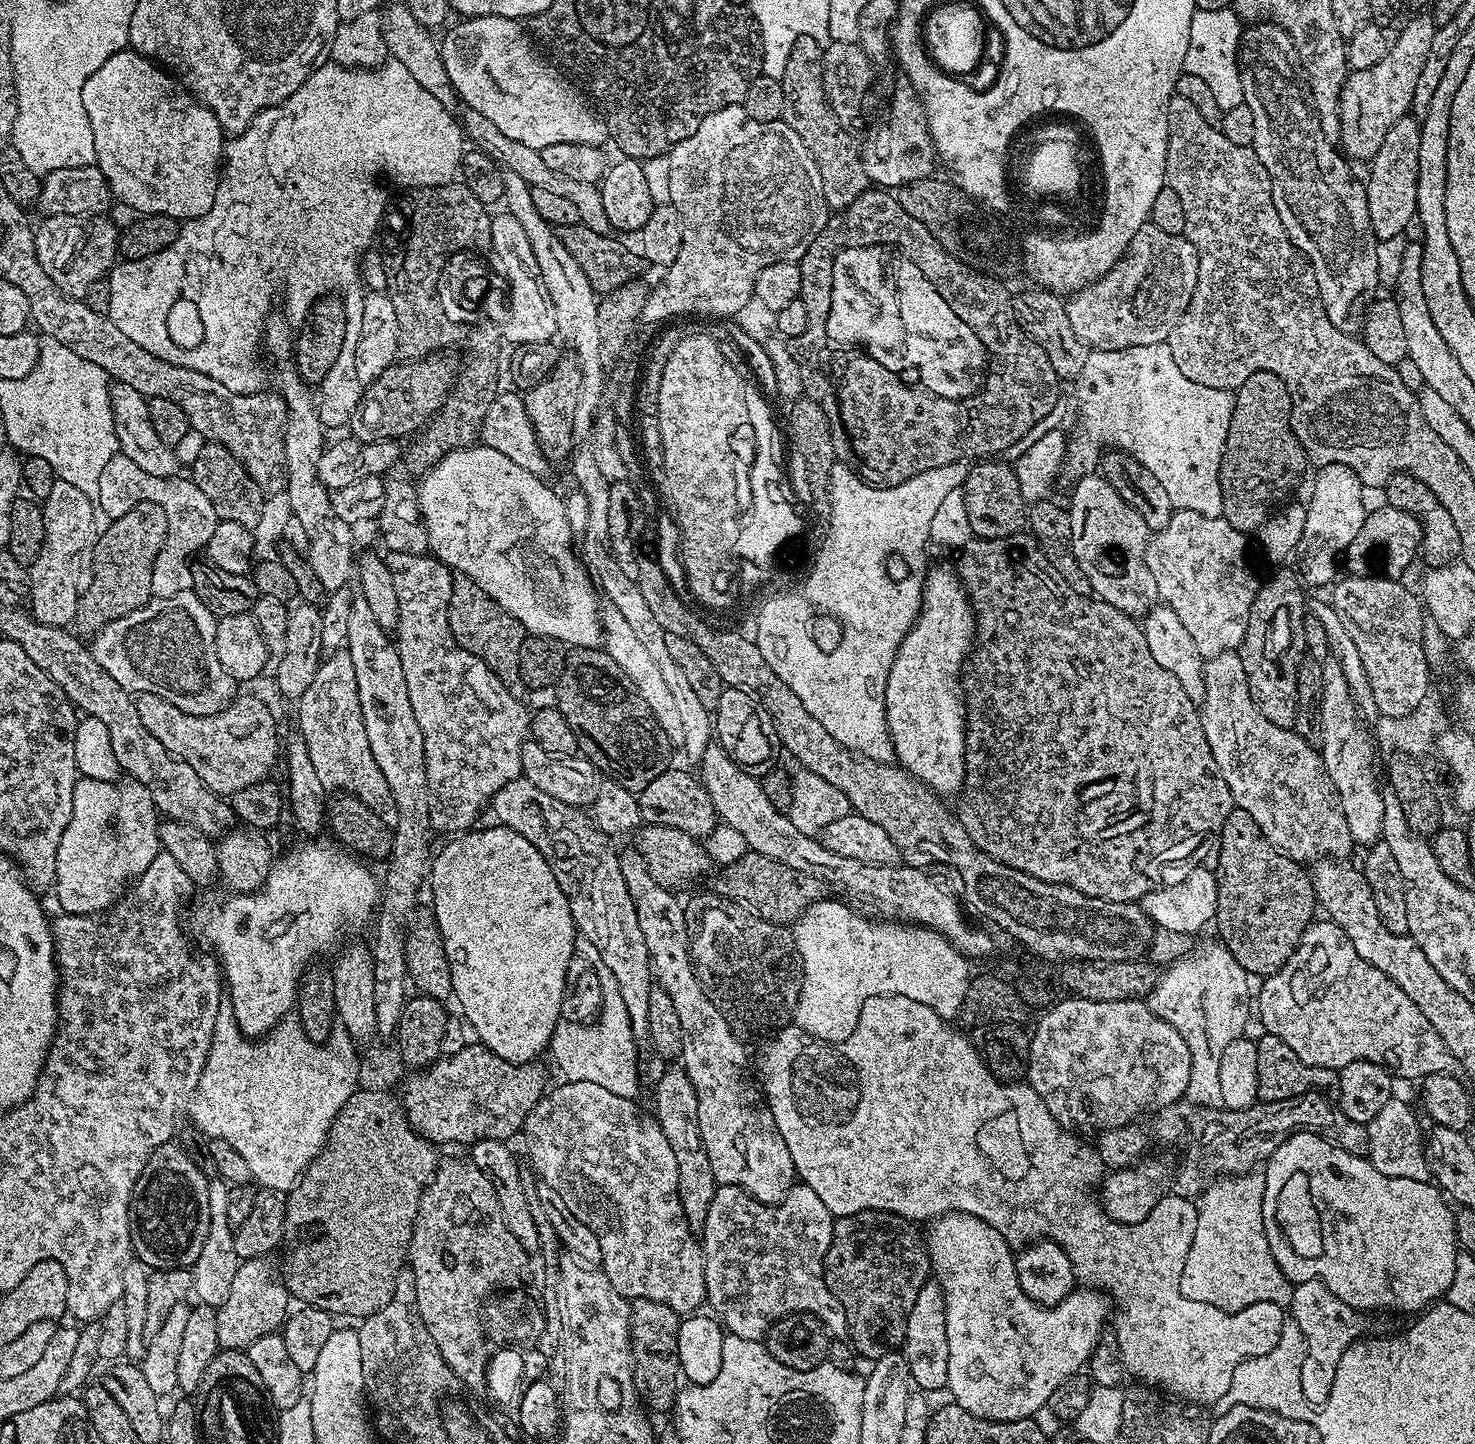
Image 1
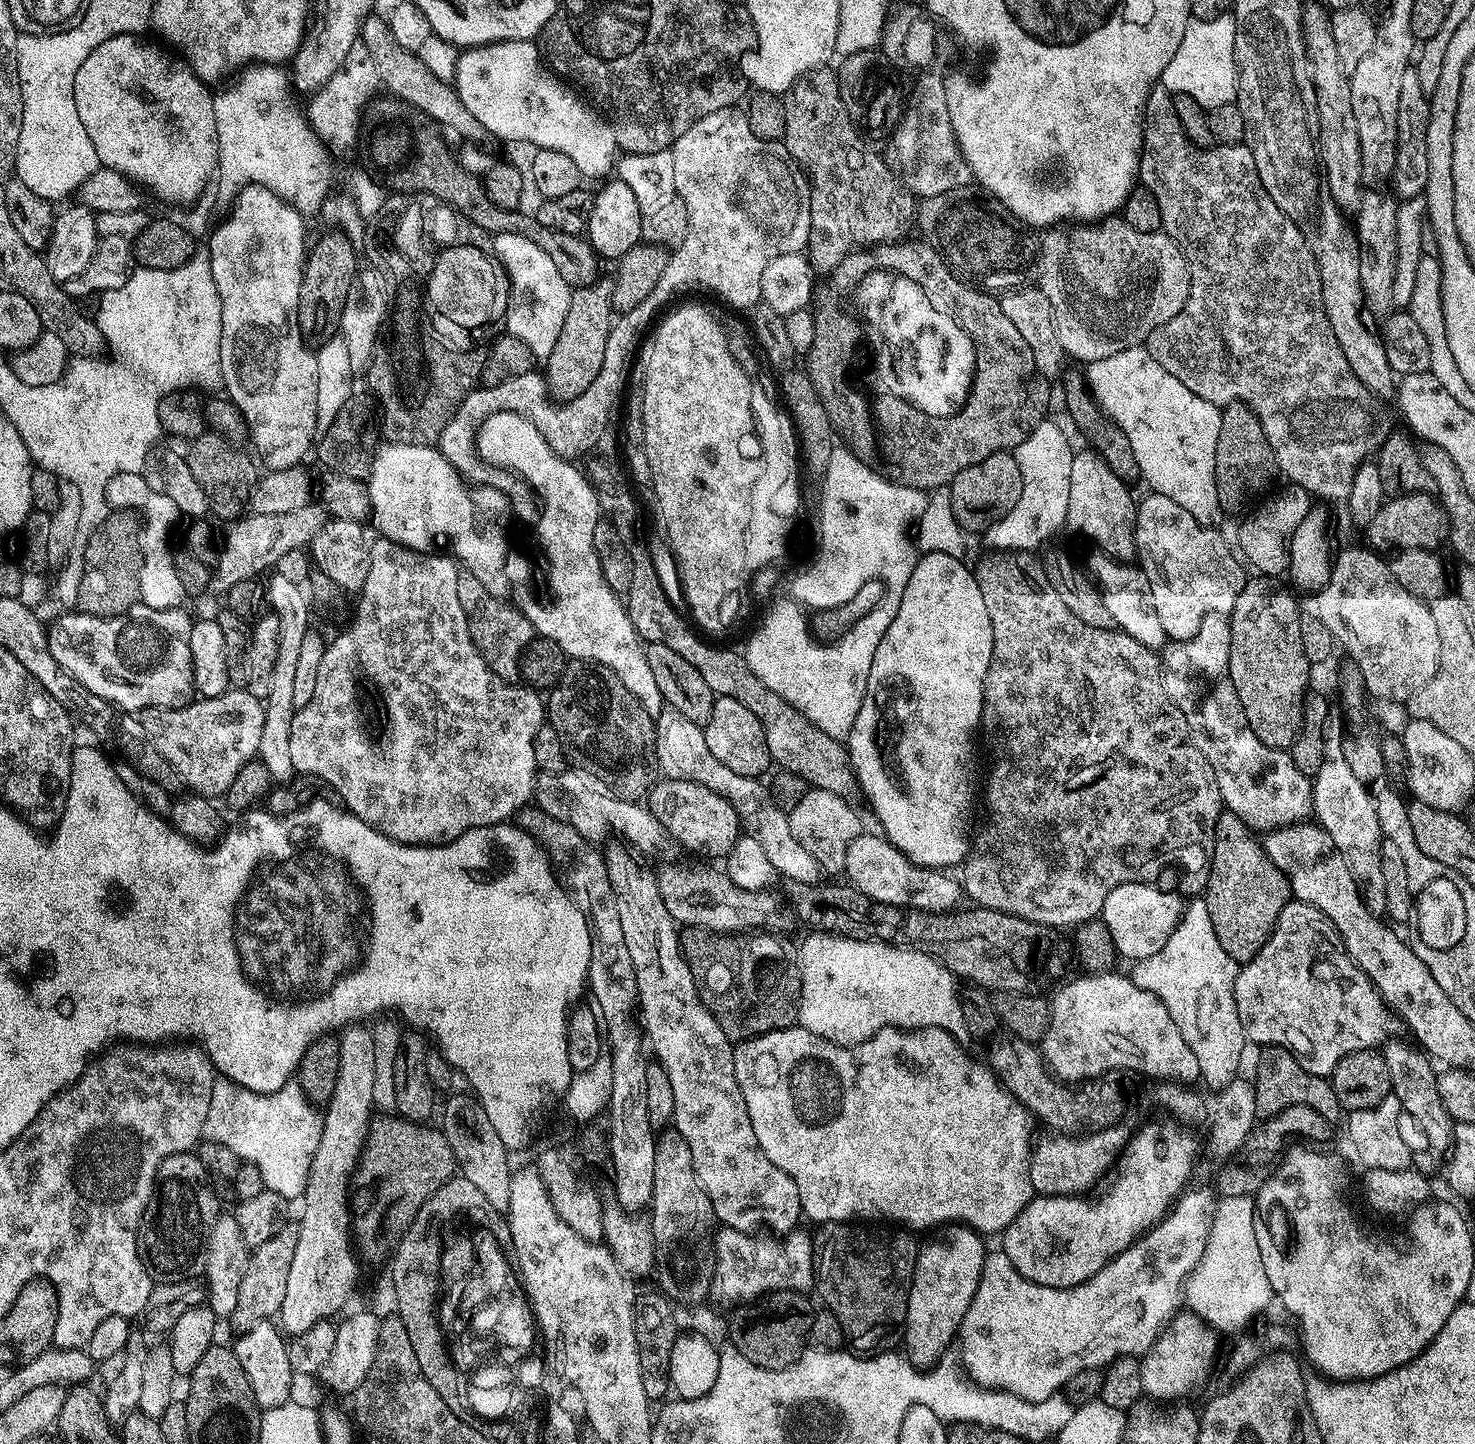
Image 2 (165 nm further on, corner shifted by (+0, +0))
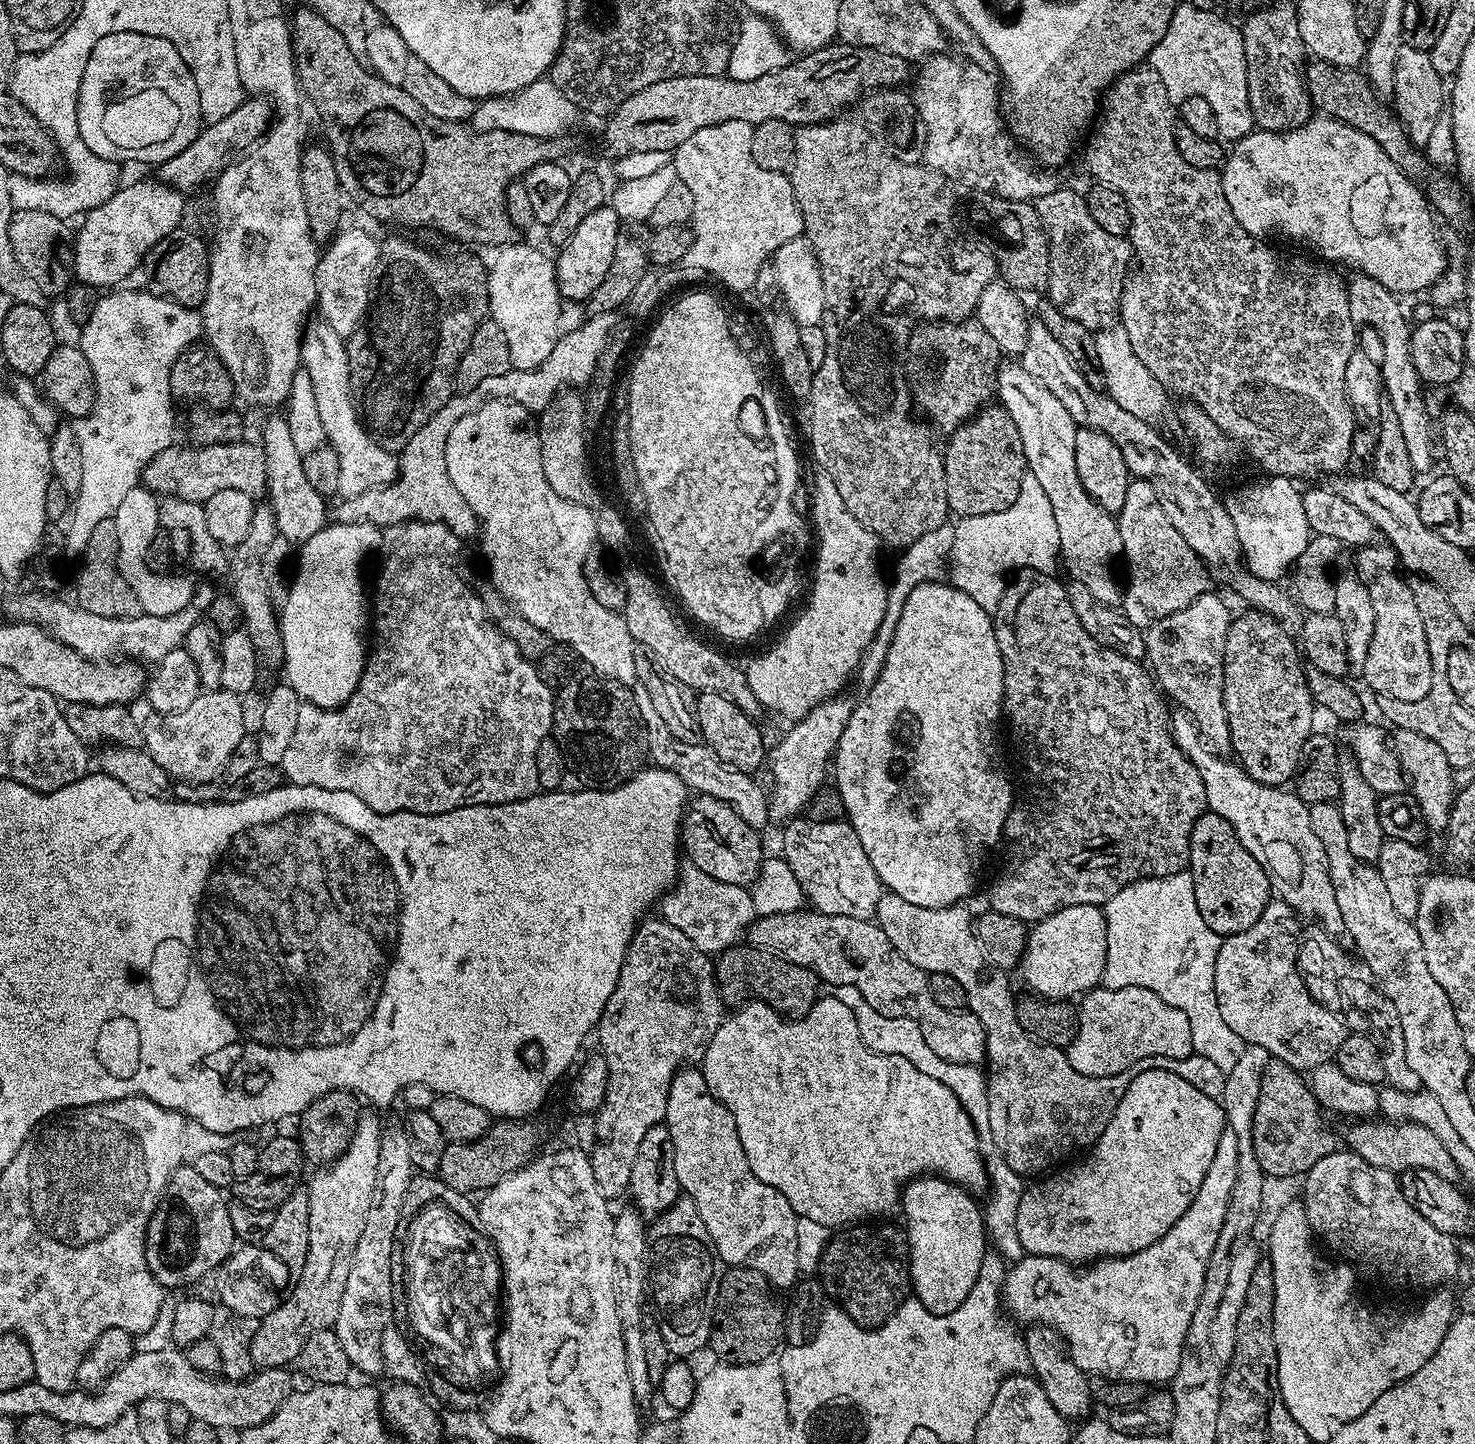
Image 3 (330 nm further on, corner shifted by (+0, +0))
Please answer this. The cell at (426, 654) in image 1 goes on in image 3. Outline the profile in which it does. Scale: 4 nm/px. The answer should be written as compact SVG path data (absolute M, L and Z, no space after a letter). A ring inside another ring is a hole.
M407 520L401 524L395 524L389 528L383 529L384 540L380 544L378 559L380 559L380 577L377 578L376 584L374 580L374 647L369 651L368 659L364 662L364 673L358 682L358 686L354 690L354 694L350 694L350 698L341 708L319 708L313 704L301 703L298 710L298 726L295 727L294 738L290 741L290 746L286 749L279 764L283 772L283 779L289 784L297 784L298 786L318 786L322 790L346 790L346 794L354 794L354 798L362 798L362 802L366 802L366 806L370 806L370 810L375 812L413 812L414 814L426 814L433 816L434 814L446 814L450 810L461 808L468 805L502 805L506 802L522 801L531 796L535 796L541 791L538 782L538 766L537 754L538 746L543 740L549 739L552 731L552 705L554 703L554 692L542 682L539 677L537 665L527 658L518 650L518 646L514 646L514 642L505 633L497 630L488 621L488 616L484 613L484 604L468 589L466 581L460 577L460 572L456 569L456 560L452 556L456 556L460 552L461 537L455 536L446 525L436 522L426 522L425 520Z

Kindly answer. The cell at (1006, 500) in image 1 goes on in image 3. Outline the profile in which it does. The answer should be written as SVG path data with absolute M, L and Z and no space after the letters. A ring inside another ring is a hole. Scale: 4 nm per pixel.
M1003 406L992 407L981 408L972 419L955 428L947 437L948 445L942 448L948 510L960 518L994 514L1009 508L1018 498L1022 478L1028 472L1014 418L1010 418Z

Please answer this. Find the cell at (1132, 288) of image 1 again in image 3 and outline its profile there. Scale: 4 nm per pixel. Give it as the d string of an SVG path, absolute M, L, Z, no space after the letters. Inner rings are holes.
M1067 186L1042 194L1034 207L1050 246L1047 299L1058 306L1066 318L1074 318L1074 322L1082 322L1082 326L1093 330L1105 327L1120 306L1120 295L1134 260L1131 244L1125 237L1106 234L1106 230L1094 222L1087 199Z

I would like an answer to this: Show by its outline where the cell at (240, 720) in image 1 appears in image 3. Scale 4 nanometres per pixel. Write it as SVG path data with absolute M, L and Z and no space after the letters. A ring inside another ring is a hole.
M204 690L198 698L194 698L194 702L190 702L190 706L186 706L186 710L171 712L168 716L149 715L148 724L146 720L142 728L143 751L148 752L150 758L154 758L154 762L158 762L158 766L162 766L162 770L166 770L166 774L171 776L173 781L184 781L190 784L215 781L223 773L230 754L234 754L234 746L238 746L238 742L242 742L246 734L244 704L240 700L243 699L235 692Z

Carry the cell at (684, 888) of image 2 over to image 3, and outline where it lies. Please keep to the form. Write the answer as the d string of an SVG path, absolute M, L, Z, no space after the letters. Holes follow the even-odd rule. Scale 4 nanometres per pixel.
M815 910L770 914L752 921L746 940L751 947L782 954L785 960L810 970L817 981L825 980L840 988L857 988L876 1016L914 1022L942 1056L969 1060L979 1066L985 1063L986 1030L982 1022L978 1022L973 1012L947 1012L938 1006L930 990L929 973L914 966L914 962L906 962L879 924L872 920L842 918Z

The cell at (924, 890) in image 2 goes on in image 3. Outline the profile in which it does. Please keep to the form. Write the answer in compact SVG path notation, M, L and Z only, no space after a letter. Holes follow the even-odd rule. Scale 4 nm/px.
M885 891L876 907L874 920L906 962L914 962L914 966L929 974L937 972L953 976L962 985L967 1011L973 1012L986 1030L990 1134L1010 1170L1032 1178L1047 1173L1061 1163L1059 1160L1063 1156L1079 1148L1091 1149L1102 1130L1106 1130L1106 1122L1114 1118L1114 1110L1118 1102L1122 1102L1126 1086L1146 1070L1170 1070L1178 1074L1178 1078L1193 1081L1202 1094L1220 1099L1225 1073L1218 1070L1210 1058L1195 1054L1185 1060L1163 1060L1161 1056L1142 1058L1113 1076L1078 1074L1078 1070L1070 1066L1065 1049L1033 1040L1020 1025L1016 1013L1017 997L1012 996L1009 973L988 963L974 931L974 916L964 907L963 903L952 904L949 908L914 906L914 902L906 902L898 898L898 894Z

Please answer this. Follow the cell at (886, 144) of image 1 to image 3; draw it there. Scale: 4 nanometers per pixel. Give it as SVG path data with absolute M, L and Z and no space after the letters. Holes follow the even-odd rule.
M948 55L925 56L917 67L921 68L917 72L915 69L914 72L916 89L911 89L910 95L920 122L924 125L923 163L933 168L935 172L941 172L943 176L948 177L957 185L965 184L966 187L973 188L973 193L1001 196L1007 200L1035 202L1042 194L1050 194L1056 188L1061 187L1062 180L1052 173L1055 171L1041 170L1035 163L1032 165L1024 161L1025 153L1012 133L1008 131L1005 117L1002 115L1002 96L998 91L997 77L992 72L982 70L982 66L964 63L955 55L954 57Z

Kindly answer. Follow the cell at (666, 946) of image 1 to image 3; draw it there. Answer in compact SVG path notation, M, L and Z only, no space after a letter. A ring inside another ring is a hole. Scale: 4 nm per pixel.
M699 1067L681 1068L670 1082L664 1124L670 1130L670 1142L674 1142L674 1174L683 1195L698 1206L698 1214L702 1214L702 1222L706 1222L706 1230L714 1242L717 1257L728 1266L758 1270L758 1274L767 1278L773 1289L791 1289L802 1272L798 1266L796 1211L778 1189L766 1186L766 1182L752 1173L746 1162L746 1150L742 1150L742 1138L738 1138L738 1126L734 1126L734 1118L724 1103L708 1091L706 1078Z

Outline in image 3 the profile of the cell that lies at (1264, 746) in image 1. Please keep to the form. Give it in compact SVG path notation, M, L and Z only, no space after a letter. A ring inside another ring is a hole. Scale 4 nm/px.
M1212 590L1203 592L1198 599L1190 602L1190 606L1186 606L1174 614L1166 614L1166 618L1161 620L1151 621L1144 632L1144 650L1150 671L1157 685L1162 689L1163 695L1173 705L1176 703L1177 709L1183 710L1191 716L1201 740L1209 748L1224 754L1232 746L1232 735L1224 709L1224 651L1226 650L1226 634L1230 615L1228 616L1228 608L1224 605L1223 598L1215 596L1214 592Z

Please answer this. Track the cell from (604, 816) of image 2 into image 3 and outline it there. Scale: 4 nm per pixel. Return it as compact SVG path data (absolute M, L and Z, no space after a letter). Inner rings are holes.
M691 862L680 869L678 882L658 901L659 919L670 926L682 930L698 950L709 954L719 954L727 948L735 948L745 939L752 921L757 919L752 894L748 888L730 886L730 882L718 882L703 870L698 870Z

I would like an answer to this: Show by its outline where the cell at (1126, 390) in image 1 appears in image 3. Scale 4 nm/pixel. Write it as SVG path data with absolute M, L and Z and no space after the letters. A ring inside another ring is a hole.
M1119 322L1109 323L1095 333L1098 346L1098 362L1104 375L1104 391L1126 414L1134 414L1134 418L1142 418L1149 422L1159 421L1159 416L1168 408L1169 393L1162 382L1138 362L1138 354L1130 346L1130 338L1126 338L1124 325Z

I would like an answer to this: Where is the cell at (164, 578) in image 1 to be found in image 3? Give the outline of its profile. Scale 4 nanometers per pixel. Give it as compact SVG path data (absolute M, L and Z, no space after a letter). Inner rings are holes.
M145 486L130 490L130 494L126 494L126 498L122 498L122 503L118 505L114 519L118 530L118 570L122 578L126 578L130 590L134 590L138 597L141 613L169 616L189 607L194 591L193 581L188 581L184 576L176 576L177 574L152 572L150 566L146 566L146 550L150 550L150 542L154 542L162 528L157 494Z

